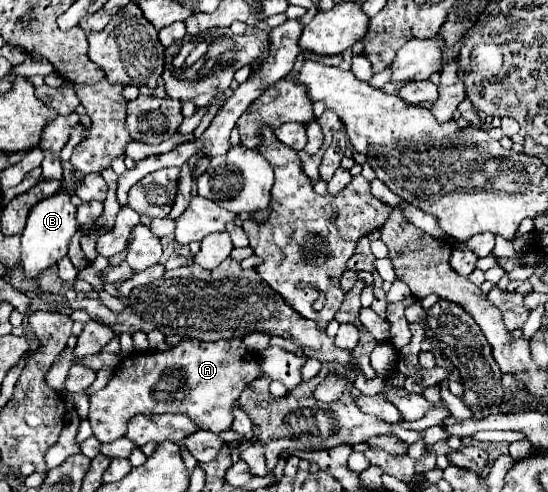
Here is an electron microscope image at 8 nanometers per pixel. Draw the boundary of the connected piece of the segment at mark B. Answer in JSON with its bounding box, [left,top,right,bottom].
[22,169,82,279]

